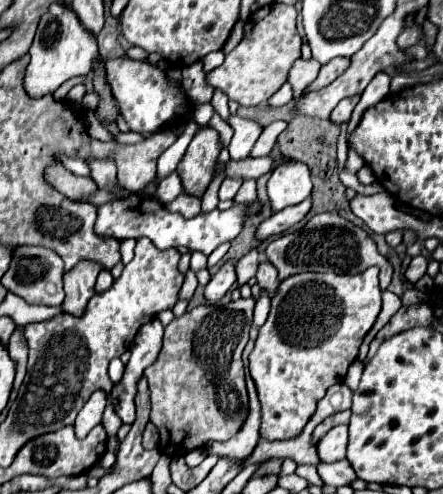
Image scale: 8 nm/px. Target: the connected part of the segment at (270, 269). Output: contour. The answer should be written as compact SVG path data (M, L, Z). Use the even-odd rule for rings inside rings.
M263 260L259 264L259 270L257 270L257 284L261 290L265 290L269 294L269 298L275 296L275 290L279 288L279 278L277 278L277 270L275 266L269 262L269 260Z

